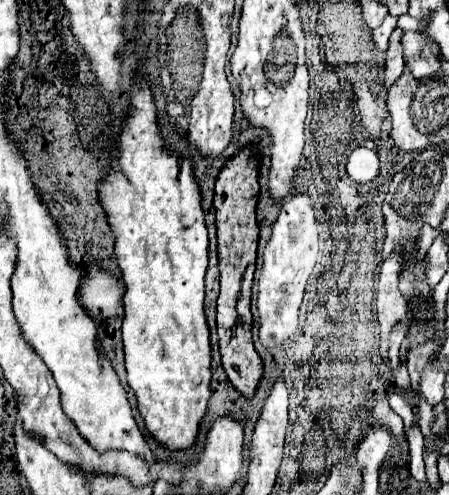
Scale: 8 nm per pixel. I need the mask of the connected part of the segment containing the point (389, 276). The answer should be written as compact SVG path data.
M391 254L379 272L379 284L377 284L377 316L379 316L379 328L381 328L381 356L385 364L391 366L391 360L387 358L389 352L389 332L399 326L407 324L407 304L397 288L397 276L401 272L401 258L397 254Z

